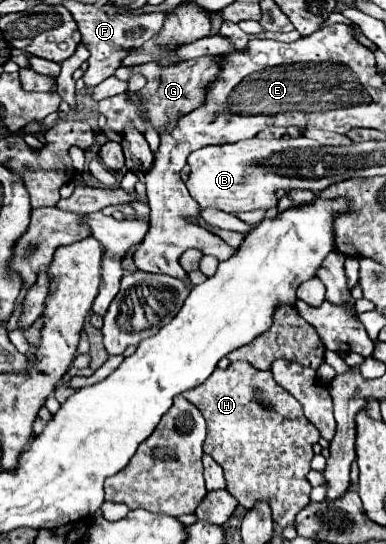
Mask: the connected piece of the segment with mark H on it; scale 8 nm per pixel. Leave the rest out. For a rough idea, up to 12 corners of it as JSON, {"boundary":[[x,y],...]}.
{"boundary":[[245,360],[183,392],[227,492],[285,528],[319,430]]}

